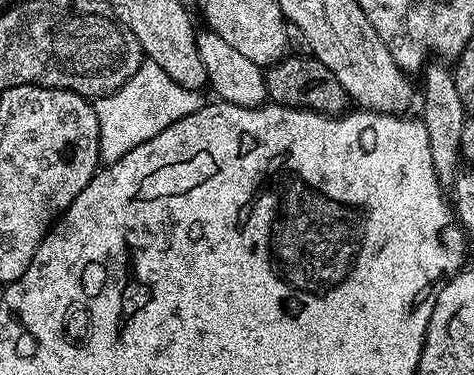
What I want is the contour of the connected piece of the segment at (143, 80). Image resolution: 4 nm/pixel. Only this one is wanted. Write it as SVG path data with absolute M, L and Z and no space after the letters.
M146 60L142 67L133 74L119 90L105 94L93 103L98 121L98 157L109 164L120 160L132 148L152 140L168 124L176 120L184 120L184 116L192 116L204 105L203 95L196 90L184 88L160 68L160 64Z

